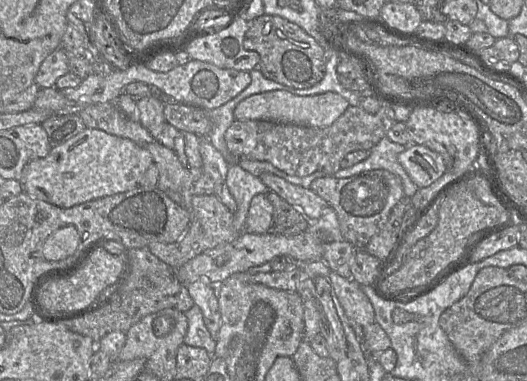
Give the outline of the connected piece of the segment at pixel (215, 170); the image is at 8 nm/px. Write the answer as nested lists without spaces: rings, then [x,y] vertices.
[[[207,138],[200,139],[201,169],[213,180],[215,196],[234,214],[237,210],[237,204],[226,184],[229,164]]]

